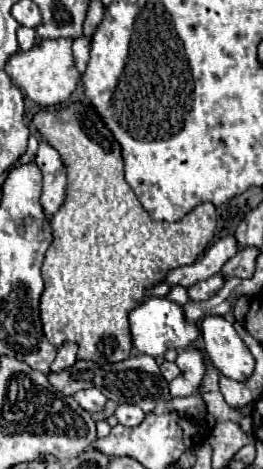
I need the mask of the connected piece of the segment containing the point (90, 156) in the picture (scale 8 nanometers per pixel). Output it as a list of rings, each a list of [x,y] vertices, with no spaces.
[[[67,102],[63,106],[65,108],[59,110],[39,110],[33,116],[35,128],[61,154],[67,170],[67,196],[63,206],[51,218],[53,244],[49,246],[41,268],[45,280],[45,290],[41,296],[43,332],[53,346],[77,342],[79,360],[115,364],[127,360],[133,352],[129,312],[141,306],[147,298],[147,290],[165,282],[171,270],[193,264],[205,252],[215,234],[217,214],[215,206],[205,202],[175,224],[149,218],[123,178],[121,148],[113,134],[105,128],[103,120],[85,102]]]

